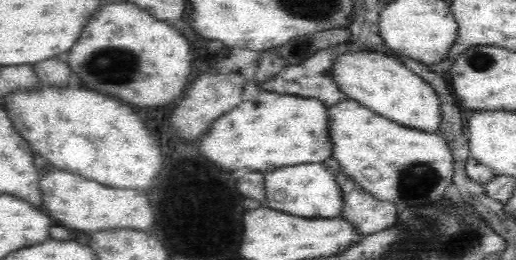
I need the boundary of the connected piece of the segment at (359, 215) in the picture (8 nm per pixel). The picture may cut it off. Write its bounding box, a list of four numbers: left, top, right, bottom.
[323,158,397,235]

